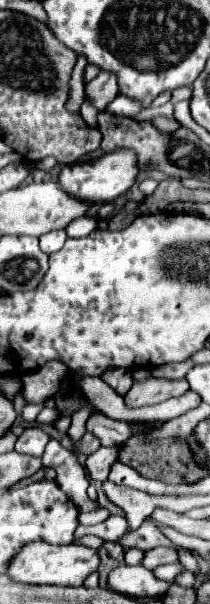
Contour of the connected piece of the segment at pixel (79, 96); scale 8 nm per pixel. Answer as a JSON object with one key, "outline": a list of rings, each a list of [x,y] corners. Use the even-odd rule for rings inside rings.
{"outline":[[[78,58],[74,68],[72,68],[72,76],[70,76],[70,92],[68,92],[68,112],[78,114],[80,106],[84,102],[84,84],[82,84],[82,72],[86,68],[86,58]]]}

